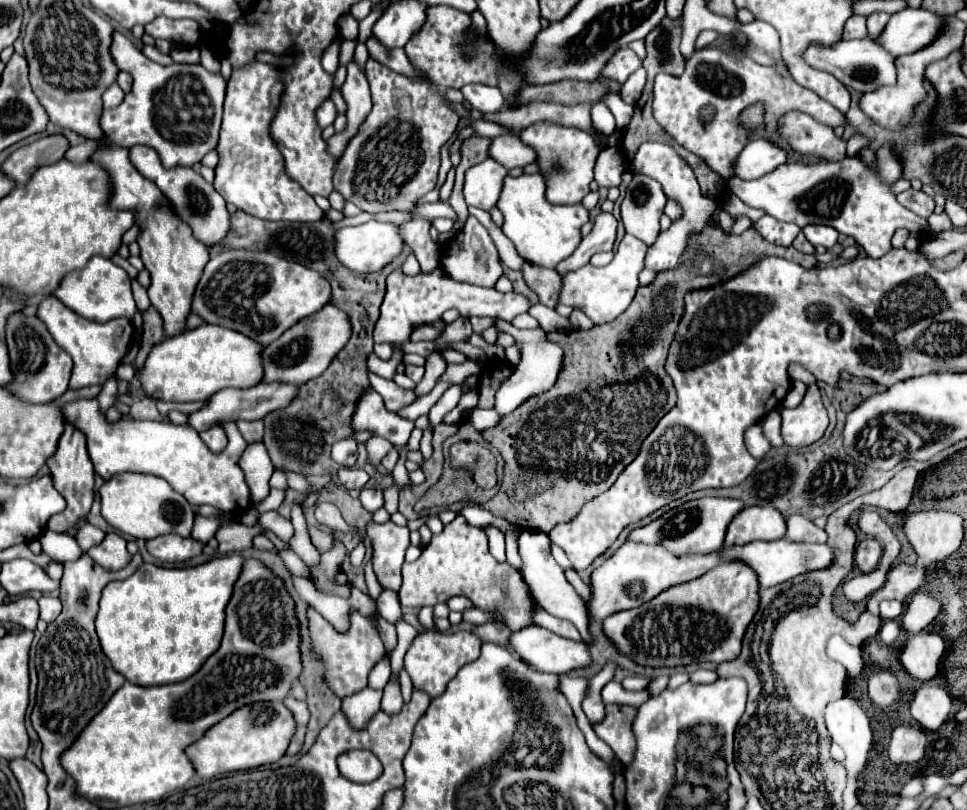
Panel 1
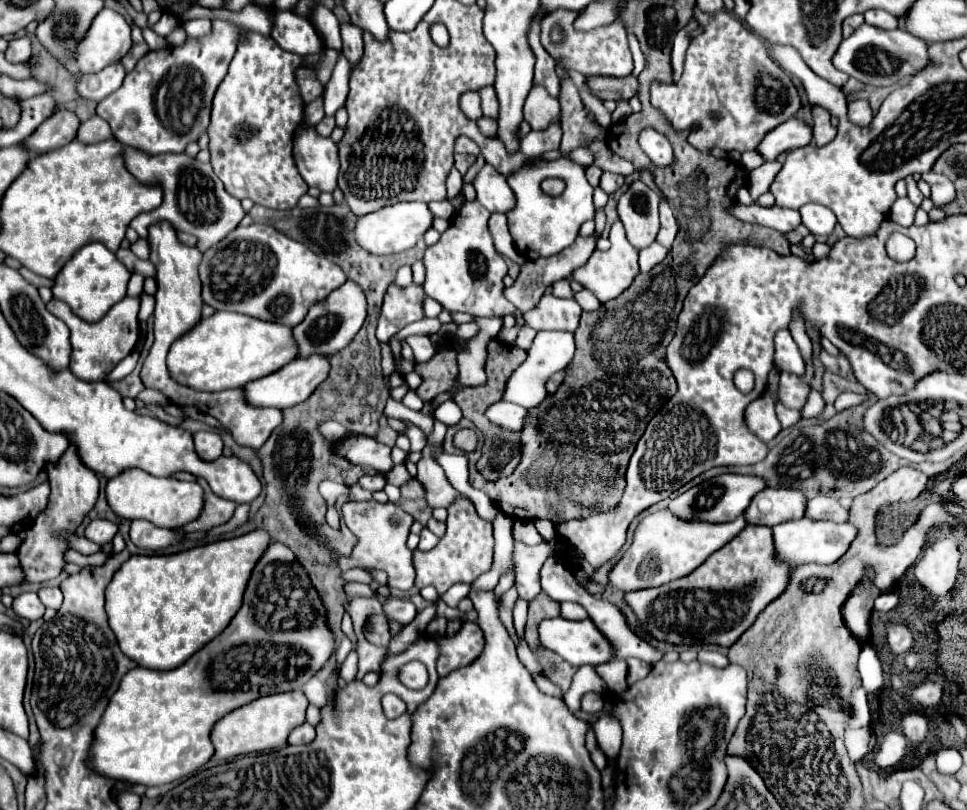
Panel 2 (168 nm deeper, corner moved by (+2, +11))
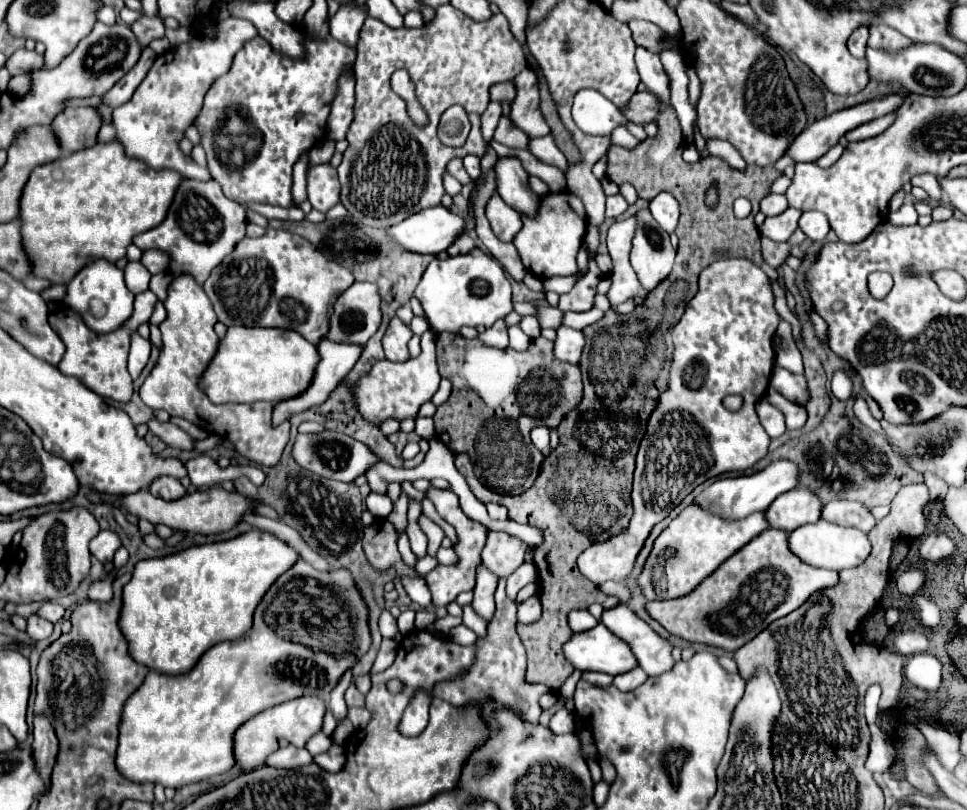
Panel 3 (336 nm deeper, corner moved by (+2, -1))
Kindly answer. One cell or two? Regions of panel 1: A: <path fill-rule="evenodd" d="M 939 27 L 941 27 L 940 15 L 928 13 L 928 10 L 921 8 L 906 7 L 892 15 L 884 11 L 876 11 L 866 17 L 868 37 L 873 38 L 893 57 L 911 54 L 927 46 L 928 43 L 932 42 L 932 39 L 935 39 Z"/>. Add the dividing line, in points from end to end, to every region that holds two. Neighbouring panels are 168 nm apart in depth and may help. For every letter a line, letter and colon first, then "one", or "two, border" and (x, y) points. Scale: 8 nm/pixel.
A: two, border (890, 15), (883, 27), (874, 39)

